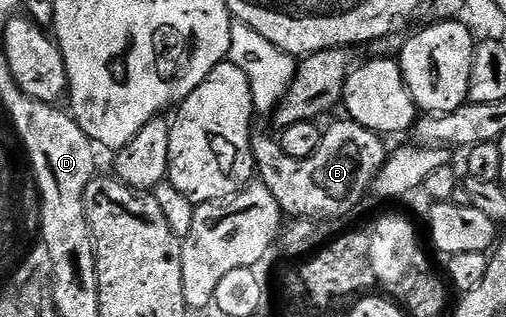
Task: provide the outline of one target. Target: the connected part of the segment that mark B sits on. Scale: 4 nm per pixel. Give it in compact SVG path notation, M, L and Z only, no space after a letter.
M341 117L338 123L324 128L319 149L302 159L287 157L274 136L272 139L269 135L254 134L253 165L259 181L271 189L286 216L345 215L364 201L365 194L370 194L387 158L385 143L376 131L359 125L354 119Z

